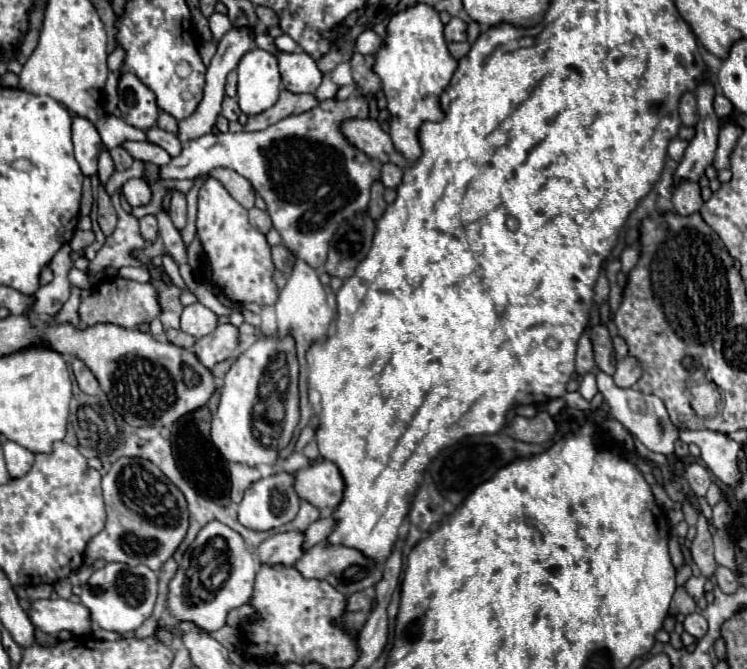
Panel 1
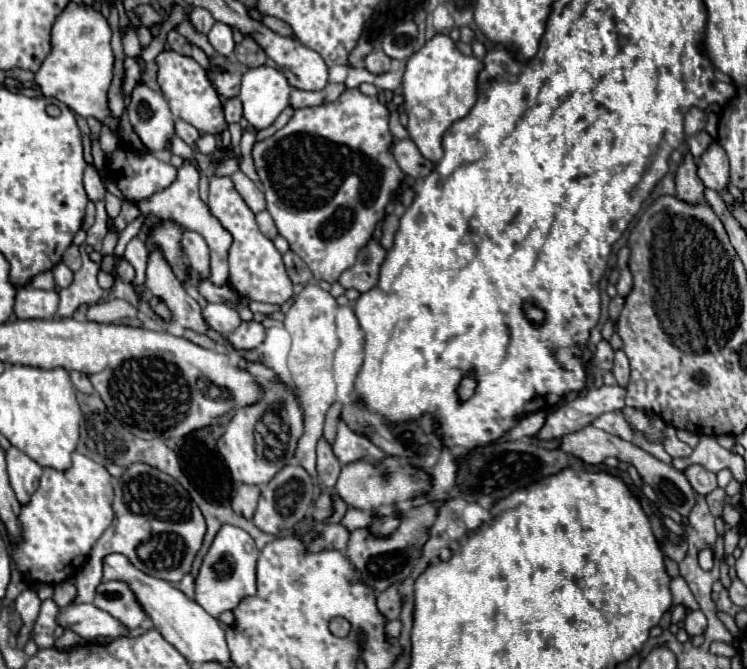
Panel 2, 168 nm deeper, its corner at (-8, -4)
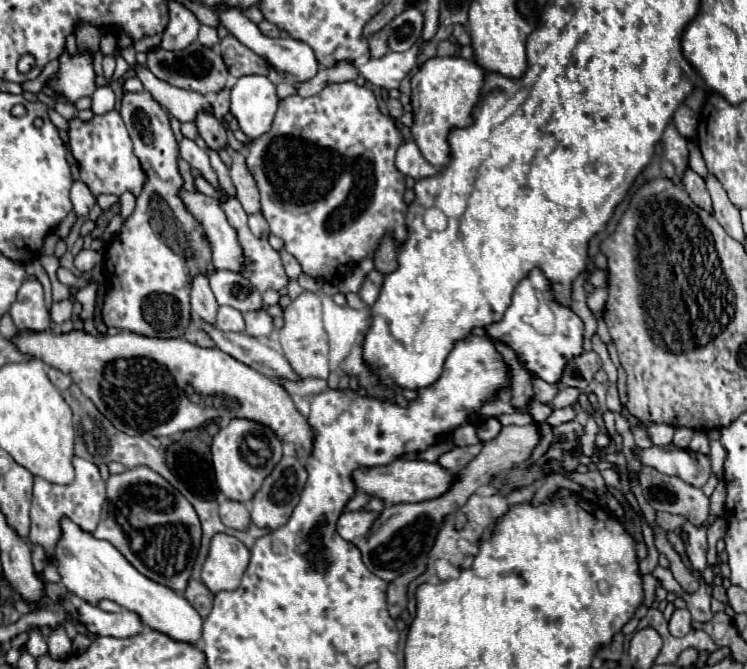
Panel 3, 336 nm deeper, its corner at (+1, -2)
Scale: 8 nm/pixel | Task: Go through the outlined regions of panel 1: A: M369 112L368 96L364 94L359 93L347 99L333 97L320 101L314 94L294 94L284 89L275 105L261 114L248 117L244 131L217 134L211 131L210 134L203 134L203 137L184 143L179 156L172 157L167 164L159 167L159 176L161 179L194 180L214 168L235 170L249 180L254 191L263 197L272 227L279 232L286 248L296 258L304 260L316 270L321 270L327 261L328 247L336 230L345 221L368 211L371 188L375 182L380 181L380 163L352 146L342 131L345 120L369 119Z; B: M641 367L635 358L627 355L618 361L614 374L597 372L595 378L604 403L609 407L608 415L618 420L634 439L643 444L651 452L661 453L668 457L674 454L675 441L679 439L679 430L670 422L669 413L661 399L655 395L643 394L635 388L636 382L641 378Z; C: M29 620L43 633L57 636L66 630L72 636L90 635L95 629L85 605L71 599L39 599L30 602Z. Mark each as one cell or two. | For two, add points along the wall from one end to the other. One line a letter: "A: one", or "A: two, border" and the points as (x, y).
A: two, border (320, 101), (312, 108), (300, 113), (290, 113), (264, 129), (244, 131)
B: two, border (612, 375), (612, 381), (619, 387), (634, 387)
C: one

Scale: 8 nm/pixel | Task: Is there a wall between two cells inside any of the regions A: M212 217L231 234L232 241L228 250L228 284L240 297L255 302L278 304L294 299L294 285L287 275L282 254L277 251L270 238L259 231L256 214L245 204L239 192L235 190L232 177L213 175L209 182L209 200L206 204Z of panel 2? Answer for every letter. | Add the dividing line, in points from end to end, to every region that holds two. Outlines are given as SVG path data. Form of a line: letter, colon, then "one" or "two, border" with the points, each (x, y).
A: one

